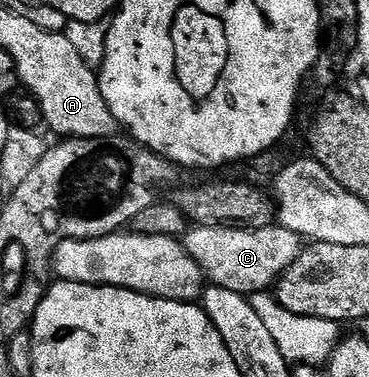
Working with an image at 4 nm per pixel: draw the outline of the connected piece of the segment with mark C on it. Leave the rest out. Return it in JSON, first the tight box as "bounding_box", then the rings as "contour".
{"bounding_box":[184,224,304,296],"contour":[[[277,224],[259,230],[194,226],[187,229],[184,245],[188,256],[200,264],[209,285],[249,296],[269,291],[277,283],[304,249],[304,240],[296,232]]]}

